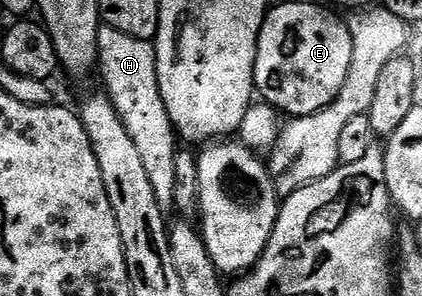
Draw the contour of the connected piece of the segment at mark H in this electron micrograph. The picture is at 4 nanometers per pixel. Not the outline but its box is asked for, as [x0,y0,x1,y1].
[98,25,178,212]

